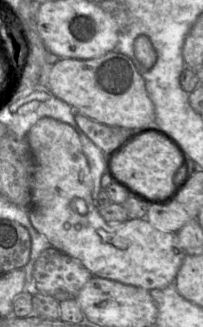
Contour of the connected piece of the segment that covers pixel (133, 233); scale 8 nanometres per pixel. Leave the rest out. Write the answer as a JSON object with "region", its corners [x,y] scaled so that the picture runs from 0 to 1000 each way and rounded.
{"region":[[[212,358],[158,382],[128,422],[167,489],[148,682],[236,731],[256,755],[379,792],[468,847],[562,856],[724,890],[798,884],[857,865],[921,780],[882,743],[872,716],[803,709],[719,670],[542,682],[502,667],[458,609],[438,505],[389,416],[360,388],[251,358]]]}

